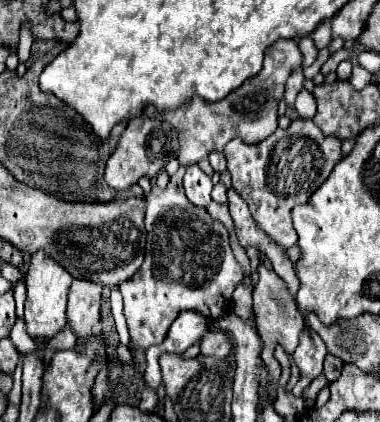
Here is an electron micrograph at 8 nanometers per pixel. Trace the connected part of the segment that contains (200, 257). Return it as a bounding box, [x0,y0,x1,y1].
[120,166,244,348]

